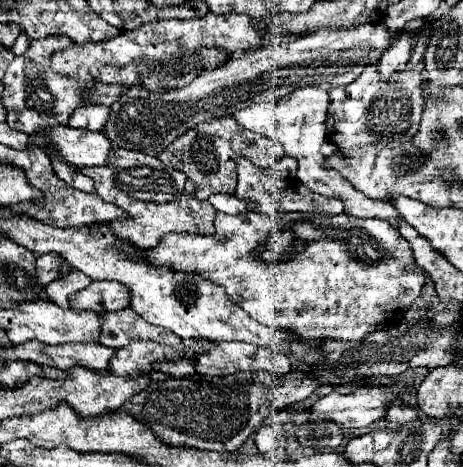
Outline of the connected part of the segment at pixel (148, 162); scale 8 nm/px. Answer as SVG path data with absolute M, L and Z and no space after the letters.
M115 150L107 166L81 168L83 174L93 178L95 192L119 208L123 208L129 218L113 220L111 228L117 236L137 244L139 248L155 248L161 244L165 234L189 232L189 234L211 234L217 210L211 202L199 202L197 196L185 192L183 174L179 170L167 168L159 158L147 156L133 150Z

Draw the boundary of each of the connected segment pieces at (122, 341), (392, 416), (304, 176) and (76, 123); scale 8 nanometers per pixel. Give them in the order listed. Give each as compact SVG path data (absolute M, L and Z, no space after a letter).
M125 308L121 312L105 312L103 314L103 334L101 334L101 344L111 346L111 348L121 348L127 346L133 338L153 338L155 342L163 344L179 344L179 338L175 338L171 332L157 328L131 308Z
M393 402L387 410L387 420L397 422L397 424L403 424L405 420L415 420L415 418L419 418L417 410L409 404L403 404L403 402Z
M299 88L293 94L289 94L283 100L277 102L261 102L261 104L251 104L243 110L237 110L233 118L237 124L243 128L257 132L261 136L273 138L283 144L287 156L295 156L299 160L299 172L297 180L307 186L309 190L327 196L327 198L341 198L345 204L345 214L359 216L359 218L383 218L391 226L397 228L397 218L399 212L393 208L391 202L381 202L381 200L371 200L363 192L357 192L351 188L337 172L327 170L323 166L325 156L319 152L321 144L325 142L325 120L327 120L327 110L329 110L329 96L327 92L319 88Z
M91 104L91 106L77 108L77 110L73 112L73 116L69 118L69 126L103 132L105 120L109 118L109 112L111 112L111 108L105 108L105 106L99 106L99 104L95 104L95 106Z

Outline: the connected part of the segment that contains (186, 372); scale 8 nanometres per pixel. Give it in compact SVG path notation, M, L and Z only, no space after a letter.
M183 360L183 362L161 362L157 370L169 374L171 378L185 378L185 376L193 376L195 374L195 364L189 362L189 360Z

